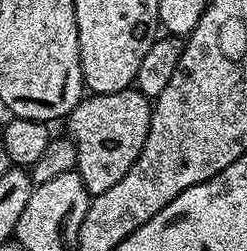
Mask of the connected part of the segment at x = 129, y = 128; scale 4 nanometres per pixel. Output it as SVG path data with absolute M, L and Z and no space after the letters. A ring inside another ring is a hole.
M128 88L121 92L91 94L79 99L66 119L66 133L77 148L75 170L81 176L88 194L94 196L109 192L141 156L149 136L152 99L140 90Z

